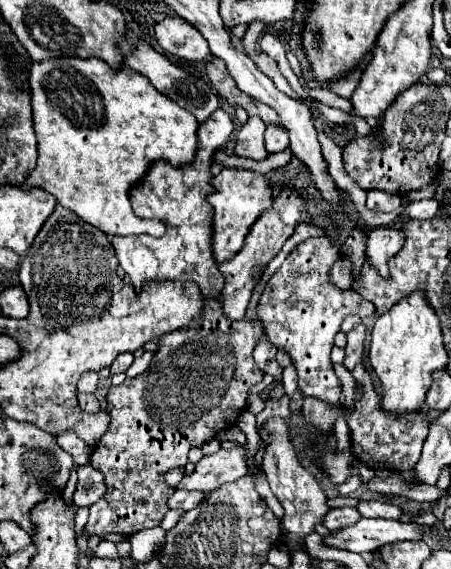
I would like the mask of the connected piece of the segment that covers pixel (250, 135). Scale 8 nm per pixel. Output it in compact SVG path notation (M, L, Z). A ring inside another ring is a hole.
M249 117L249 121L237 133L233 155L255 159L255 161L265 161L269 153L265 149L263 133L265 133L265 123L259 117Z

